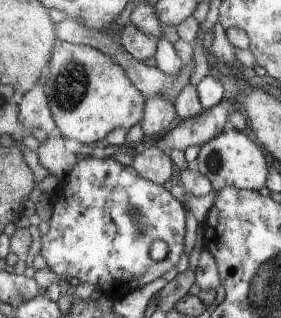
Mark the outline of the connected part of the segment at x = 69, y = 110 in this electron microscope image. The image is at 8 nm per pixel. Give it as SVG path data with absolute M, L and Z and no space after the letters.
M59 41L48 65L47 97L59 135L92 144L113 129L131 129L145 115L147 97L134 85L121 62L85 44Z

